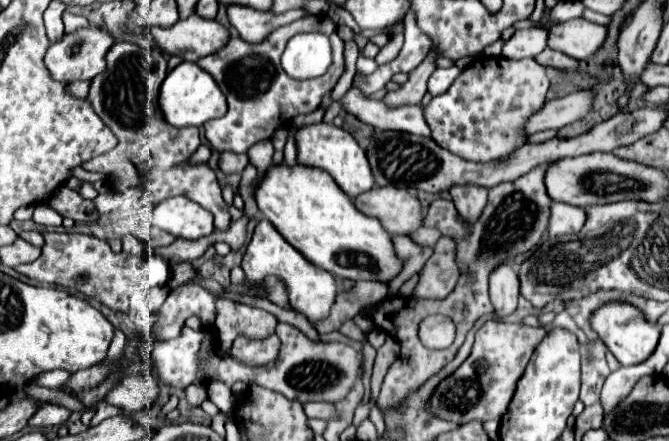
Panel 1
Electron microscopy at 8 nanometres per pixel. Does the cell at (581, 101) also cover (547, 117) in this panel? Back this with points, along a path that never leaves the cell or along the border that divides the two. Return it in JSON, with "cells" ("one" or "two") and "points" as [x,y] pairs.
{"cells":"one","points":[[549,117]]}

